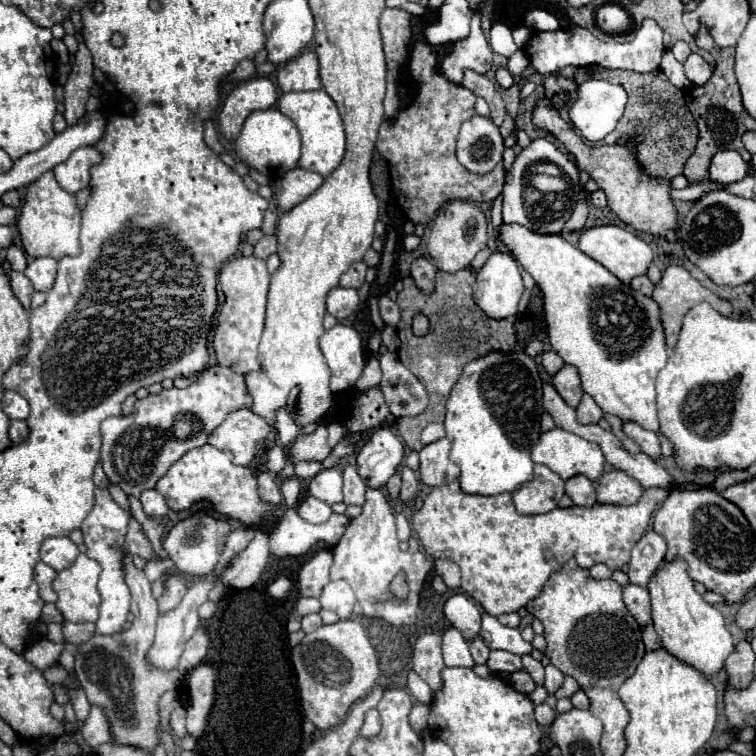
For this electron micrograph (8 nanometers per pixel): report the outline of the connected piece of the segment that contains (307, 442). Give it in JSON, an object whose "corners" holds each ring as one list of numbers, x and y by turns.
{"corners":[[319,424,313,434,301,434,297,436,287,448,285,448,285,460,297,464,301,460,325,460,329,456,331,448,327,444,327,428]]}

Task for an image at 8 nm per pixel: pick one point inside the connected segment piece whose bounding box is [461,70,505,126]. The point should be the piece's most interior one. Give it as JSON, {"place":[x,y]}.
{"place":[479,85]}

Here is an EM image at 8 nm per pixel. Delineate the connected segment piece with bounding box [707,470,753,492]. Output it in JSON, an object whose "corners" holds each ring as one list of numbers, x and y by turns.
{"corners":[[731,470,731,472,721,472,717,474,715,482,713,484,707,484,709,488,717,490,717,492,723,492,725,488,737,484,737,482,743,482,743,480,751,480,753,476,747,472,747,470]]}

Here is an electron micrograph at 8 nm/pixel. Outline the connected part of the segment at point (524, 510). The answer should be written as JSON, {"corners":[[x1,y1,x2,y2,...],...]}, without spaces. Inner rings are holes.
{"corners":[[537,464,533,480,513,494,513,502,519,514,545,514,557,508,563,494,565,482,547,466]]}

